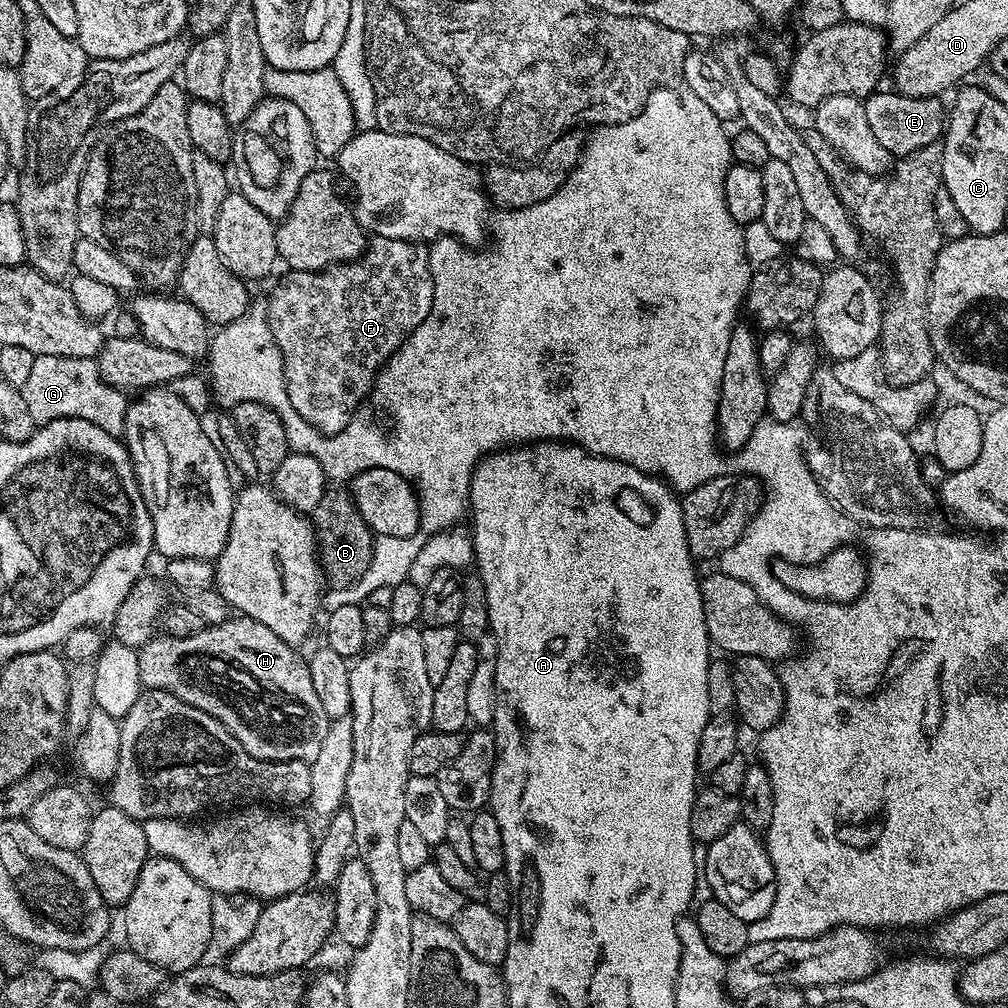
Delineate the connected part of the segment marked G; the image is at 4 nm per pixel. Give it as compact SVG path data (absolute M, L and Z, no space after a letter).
M38 356L22 391L30 408L30 418L34 418L37 425L62 418L82 418L94 422L94 426L102 426L106 434L117 438L124 435L129 397L105 382L95 359Z

